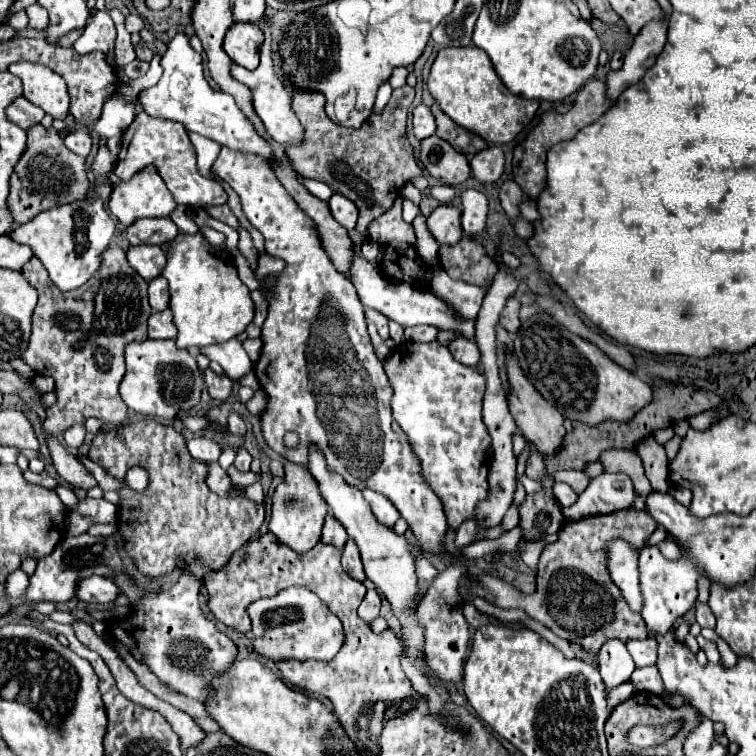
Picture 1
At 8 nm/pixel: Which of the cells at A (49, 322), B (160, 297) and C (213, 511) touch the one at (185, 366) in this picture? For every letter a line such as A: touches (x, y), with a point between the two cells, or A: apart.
A: touches (124, 373)
B: apart
C: touches (153, 418)

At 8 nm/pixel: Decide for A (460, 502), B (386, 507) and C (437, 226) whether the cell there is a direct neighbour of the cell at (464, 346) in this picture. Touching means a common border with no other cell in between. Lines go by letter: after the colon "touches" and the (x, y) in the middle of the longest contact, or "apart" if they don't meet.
A: touches (459, 361)
B: apart
C: apart

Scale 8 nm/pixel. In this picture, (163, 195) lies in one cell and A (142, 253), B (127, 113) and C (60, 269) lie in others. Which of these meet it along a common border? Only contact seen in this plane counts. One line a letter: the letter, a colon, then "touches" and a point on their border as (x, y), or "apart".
A: apart
B: apart
C: touches (111, 215)

